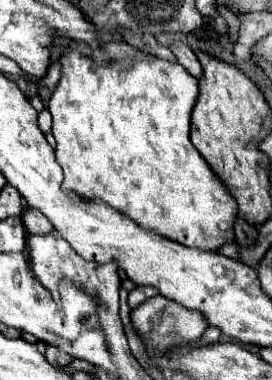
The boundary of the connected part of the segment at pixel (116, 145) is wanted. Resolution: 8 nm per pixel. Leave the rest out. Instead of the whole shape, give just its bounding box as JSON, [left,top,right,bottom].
[48,51,238,251]

